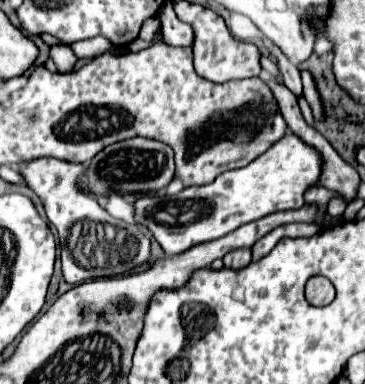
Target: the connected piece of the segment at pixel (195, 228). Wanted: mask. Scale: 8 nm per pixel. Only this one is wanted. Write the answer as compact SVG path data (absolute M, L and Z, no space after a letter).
M288 132L248 166L222 172L206 186L190 186L166 198L144 196L136 200L136 220L152 230L154 238L168 256L176 256L194 244L218 240L242 224L264 218L276 210L302 208L304 192L318 184L318 174L322 174L322 156L318 156L318 152L314 152L308 144L302 144L298 136Z

